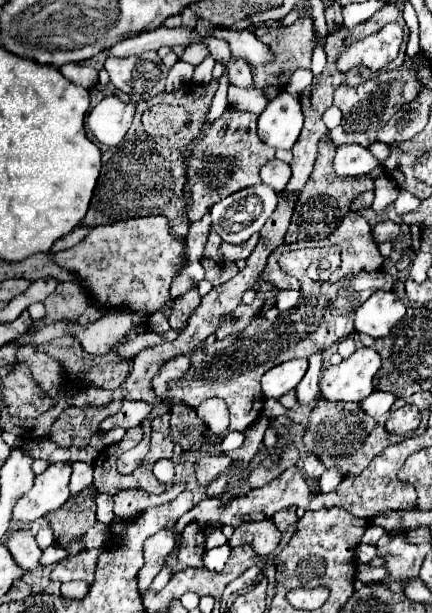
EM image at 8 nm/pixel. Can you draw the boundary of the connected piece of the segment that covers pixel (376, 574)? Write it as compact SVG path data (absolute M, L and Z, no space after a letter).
M358 564L358 568L356 568L356 578L358 580L362 580L362 582L366 582L366 580L384 580L388 576L388 572L384 570L384 568L372 568L372 566L368 566L368 564Z

